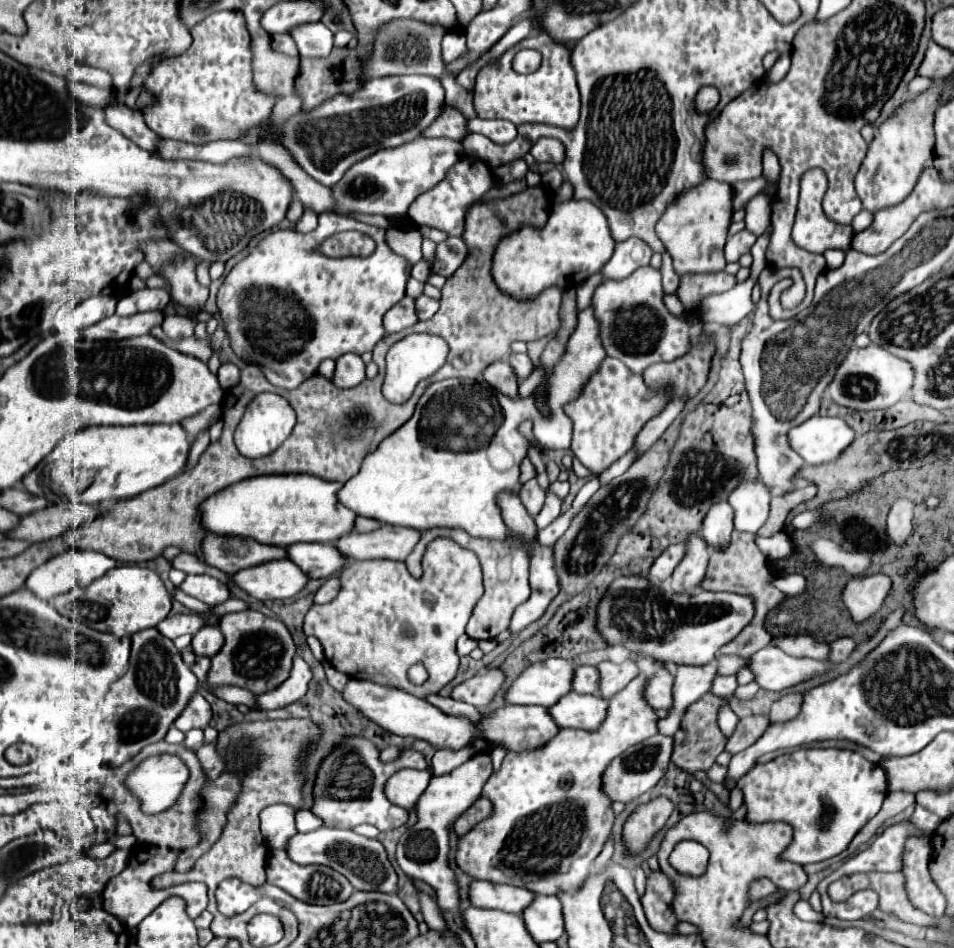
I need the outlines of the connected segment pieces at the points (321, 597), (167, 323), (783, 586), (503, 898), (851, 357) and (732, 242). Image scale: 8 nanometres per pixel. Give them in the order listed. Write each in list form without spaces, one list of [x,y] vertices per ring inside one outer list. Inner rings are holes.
[[[328,577],[328,579],[322,583],[322,587],[316,591],[314,603],[318,603],[318,605],[330,603],[330,601],[338,595],[338,591],[340,591],[340,579],[338,579],[338,577]]]
[[[168,315],[164,319],[164,323],[162,323],[162,329],[170,339],[192,337],[194,335],[194,327],[196,327],[196,319],[194,317],[186,317],[186,315]]]
[[[784,575],[784,577],[776,577],[774,581],[774,587],[778,587],[780,583],[780,591],[786,593],[786,595],[800,595],[806,587],[806,579],[802,575]]]
[[[472,881],[468,887],[468,899],[474,907],[480,909],[498,909],[518,915],[520,911],[526,909],[526,903],[534,899],[534,893],[510,885]]]
[[[868,345],[864,349],[850,349],[846,359],[840,363],[832,383],[828,385],[824,397],[836,405],[854,409],[854,411],[872,411],[872,409],[886,409],[904,399],[910,393],[914,381],[914,373],[910,363],[890,355],[884,347]]]
[[[744,229],[744,231],[736,233],[736,235],[730,235],[728,241],[726,241],[726,247],[724,247],[726,259],[728,261],[738,261],[740,255],[748,253],[754,243],[756,243],[756,235],[750,233],[748,229]]]

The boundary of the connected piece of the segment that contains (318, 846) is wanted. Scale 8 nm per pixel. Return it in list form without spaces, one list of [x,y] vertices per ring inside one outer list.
[[[320,827],[310,833],[296,833],[288,843],[286,843],[286,853],[294,863],[300,865],[328,865],[342,873],[354,889],[360,891],[382,891],[382,893],[394,893],[398,887],[398,877],[396,871],[392,869],[386,851],[380,841],[376,839],[366,839],[354,831],[344,831],[344,829],[328,829]]]

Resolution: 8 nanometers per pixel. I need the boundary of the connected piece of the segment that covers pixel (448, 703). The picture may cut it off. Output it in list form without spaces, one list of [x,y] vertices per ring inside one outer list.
[[[426,695],[426,701],[436,705],[438,709],[442,709],[448,715],[464,715],[470,721],[478,721],[480,713],[478,709],[474,709],[474,705],[468,705],[464,701],[456,701],[452,697],[440,697],[440,695]]]

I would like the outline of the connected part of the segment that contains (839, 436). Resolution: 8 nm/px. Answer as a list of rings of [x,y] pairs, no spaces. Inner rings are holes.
[[[814,415],[806,423],[788,431],[790,447],[804,459],[806,465],[828,463],[854,441],[854,431],[840,417]]]

